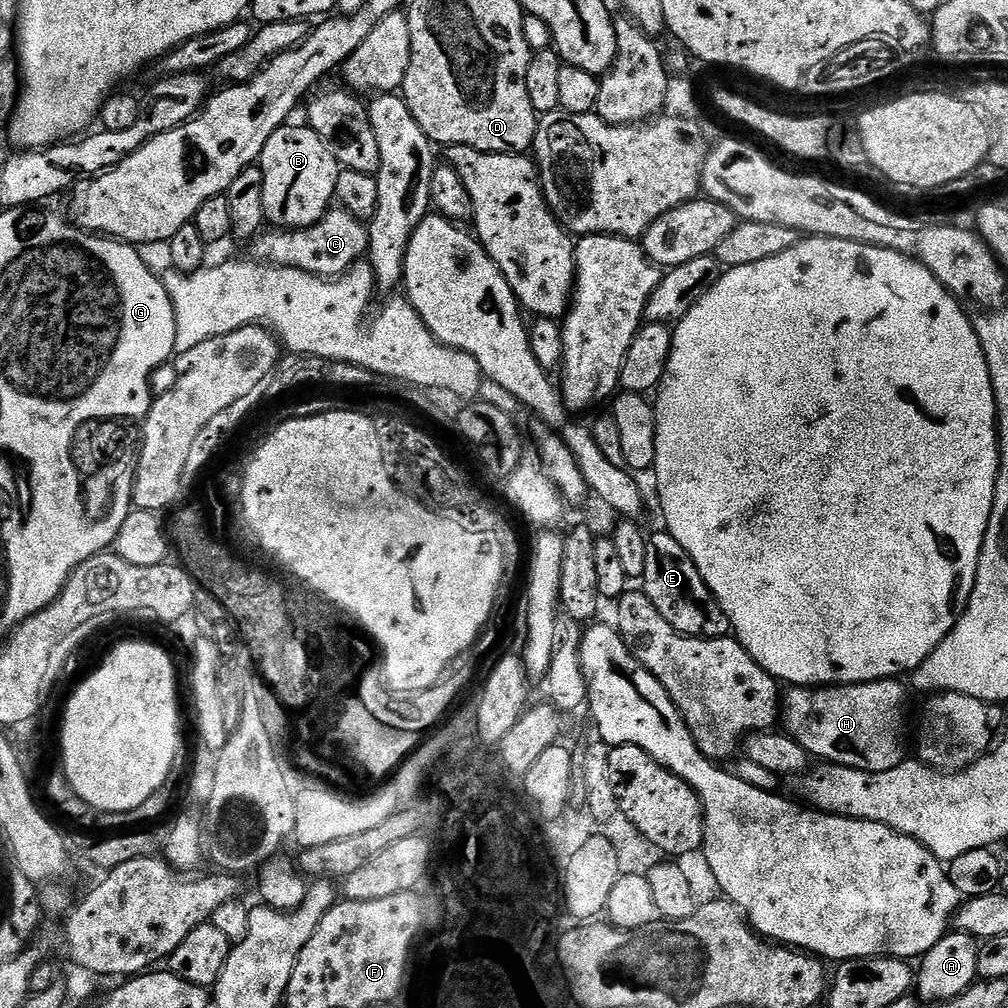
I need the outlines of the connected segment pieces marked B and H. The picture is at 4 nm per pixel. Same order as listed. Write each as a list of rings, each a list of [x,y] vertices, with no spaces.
[[[292,127],[274,130],[258,161],[262,170],[264,218],[276,230],[308,228],[323,218],[335,201],[338,174],[342,170],[339,161],[314,129]]]
[[[899,679],[895,680],[875,680],[865,684],[838,684],[835,686],[792,686],[783,693],[782,696],[782,728],[792,739],[797,740],[808,752],[809,757],[817,761],[830,764],[841,764],[847,768],[857,768],[867,772],[885,772],[891,768],[897,768],[905,759],[906,753],[900,745],[900,735],[904,732],[904,688],[900,685]]]

